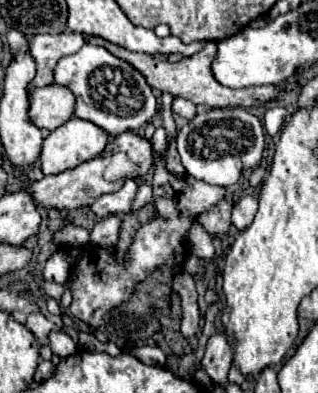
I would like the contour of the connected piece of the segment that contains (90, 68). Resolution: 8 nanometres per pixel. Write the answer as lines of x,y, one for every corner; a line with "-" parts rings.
84,44
80,52
62,58
56,66
54,78
58,84
68,86
76,96
76,116
98,124
110,136
118,136
126,130
136,132
150,122
158,110
156,96
146,78
132,64
110,54
104,46

